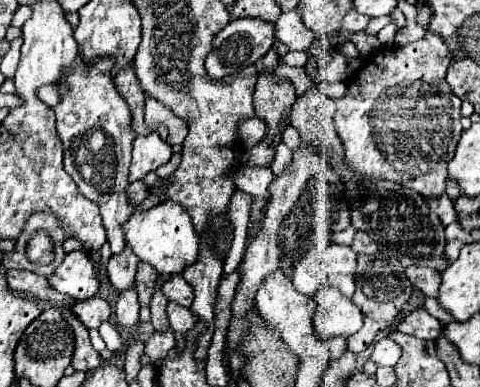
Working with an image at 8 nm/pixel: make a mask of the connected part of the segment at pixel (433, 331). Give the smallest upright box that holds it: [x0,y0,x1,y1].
[398,308,442,340]

